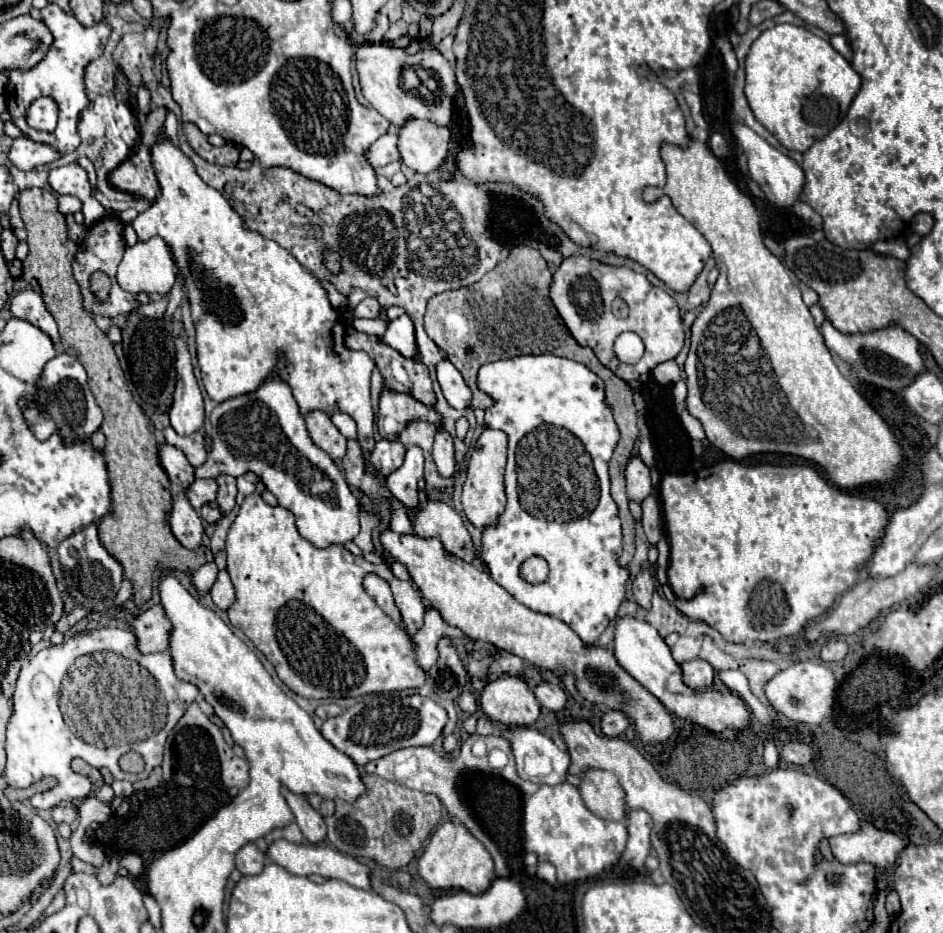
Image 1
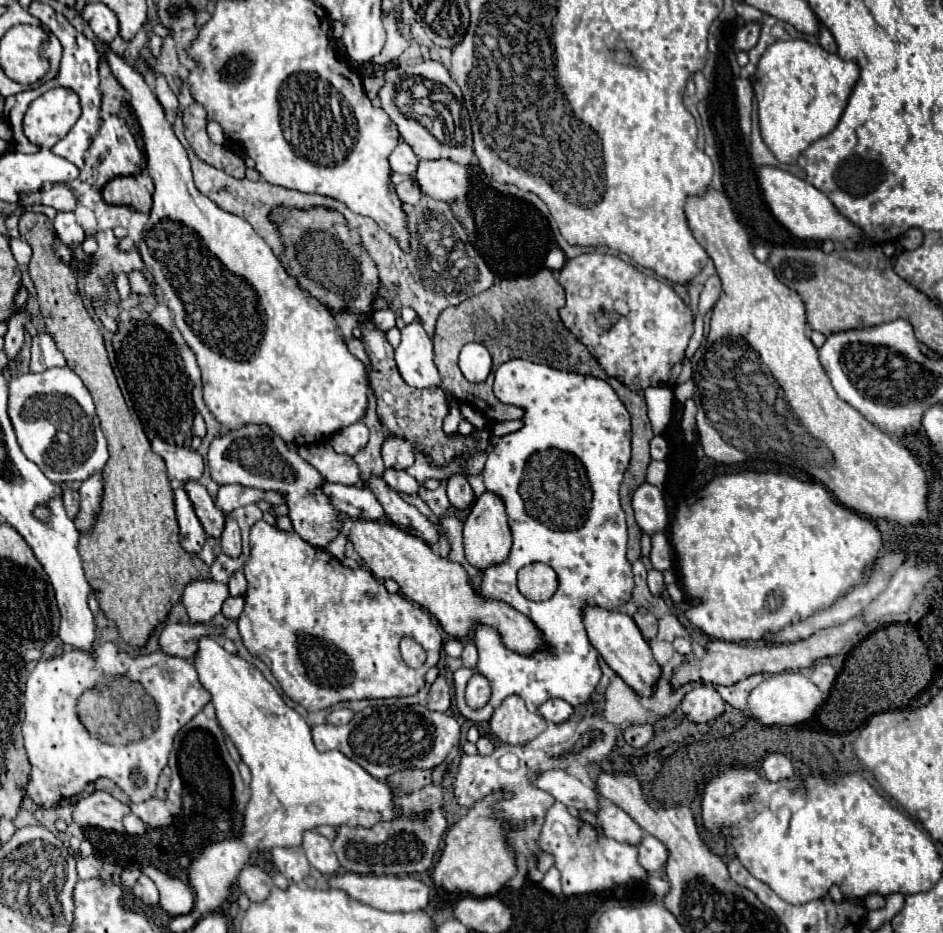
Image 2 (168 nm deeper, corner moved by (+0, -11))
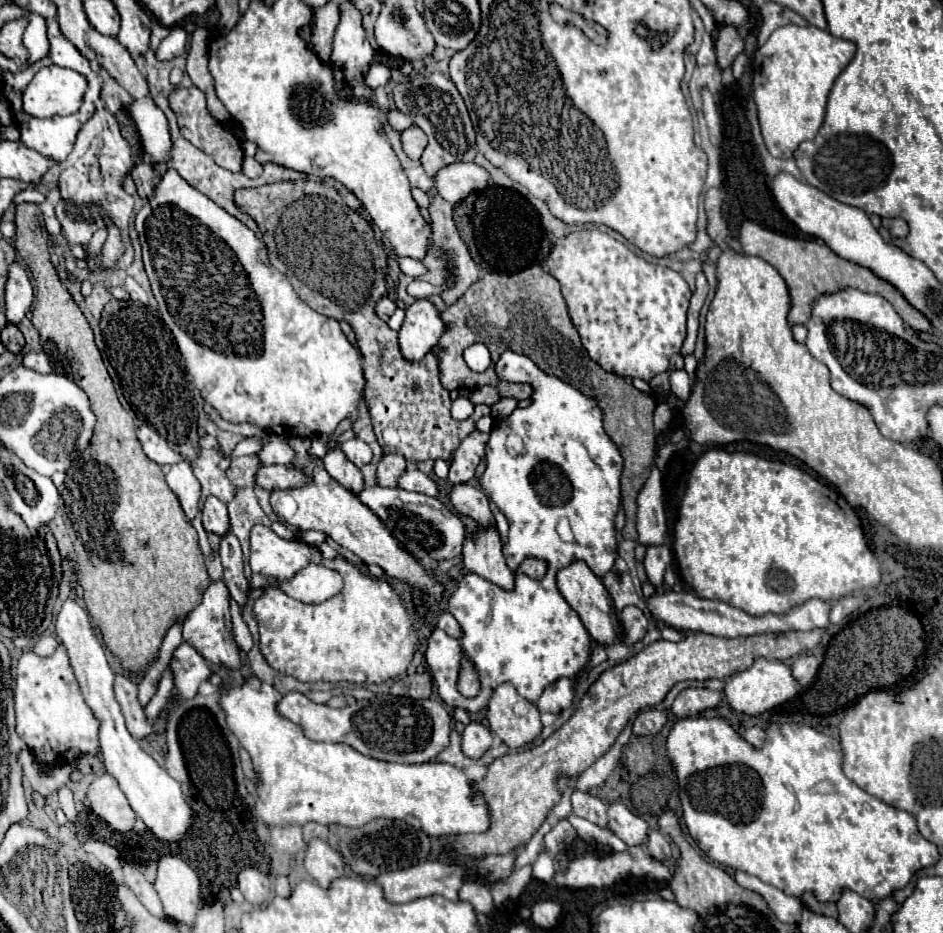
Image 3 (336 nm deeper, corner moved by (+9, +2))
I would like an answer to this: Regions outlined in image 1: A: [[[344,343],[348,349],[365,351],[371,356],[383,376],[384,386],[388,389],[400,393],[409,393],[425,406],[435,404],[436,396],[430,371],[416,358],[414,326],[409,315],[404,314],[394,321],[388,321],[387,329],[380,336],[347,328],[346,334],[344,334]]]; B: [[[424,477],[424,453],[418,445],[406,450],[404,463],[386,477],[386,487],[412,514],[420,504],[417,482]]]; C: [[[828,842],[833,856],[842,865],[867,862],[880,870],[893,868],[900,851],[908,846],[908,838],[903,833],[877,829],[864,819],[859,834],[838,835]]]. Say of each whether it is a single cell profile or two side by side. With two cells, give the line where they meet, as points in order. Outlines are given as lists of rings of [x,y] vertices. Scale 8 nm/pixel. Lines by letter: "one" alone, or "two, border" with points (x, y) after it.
A: two, border (380, 336), (379, 339), (382, 342), (395, 348), (405, 356), (415, 358)
B: one
C: one

